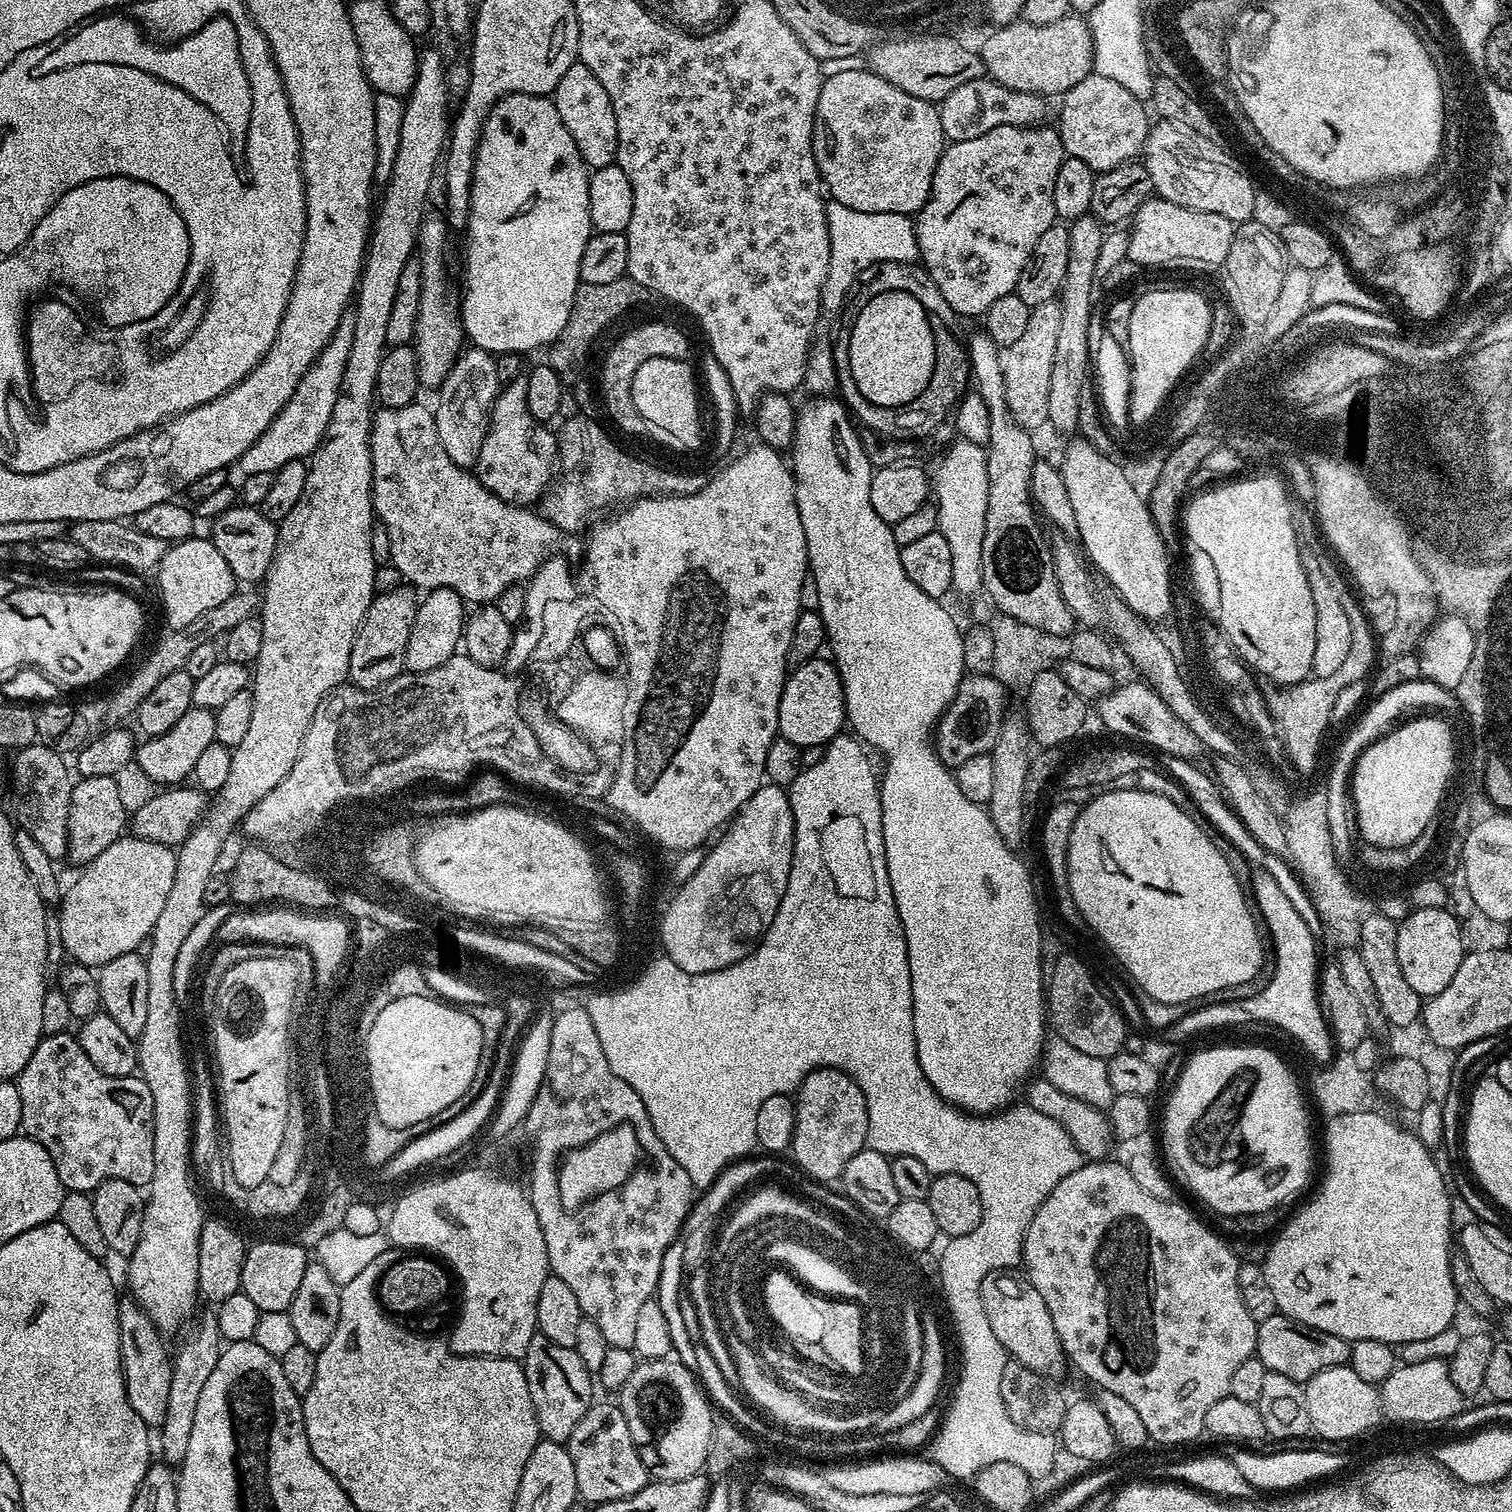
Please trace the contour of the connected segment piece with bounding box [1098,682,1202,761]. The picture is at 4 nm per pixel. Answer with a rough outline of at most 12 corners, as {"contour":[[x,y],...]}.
{"contour":[[1144,682],[1098,701],[1114,735],[1195,761],[1200,739]]}

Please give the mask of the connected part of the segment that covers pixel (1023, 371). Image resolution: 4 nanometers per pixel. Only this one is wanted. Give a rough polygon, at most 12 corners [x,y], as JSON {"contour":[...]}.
{"contour":[[1060,305],[1032,309],[1000,354],[1012,419],[1048,424]]}

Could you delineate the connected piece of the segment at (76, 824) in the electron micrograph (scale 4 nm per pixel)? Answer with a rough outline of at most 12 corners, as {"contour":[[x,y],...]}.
{"contour":[[115,776],[72,785],[68,854],[85,866],[125,835]]}

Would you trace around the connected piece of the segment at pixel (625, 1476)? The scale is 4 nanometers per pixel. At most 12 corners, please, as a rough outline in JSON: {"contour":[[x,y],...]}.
{"contour":[[593,1403],[566,1447],[585,1505],[650,1482],[615,1403]]}

